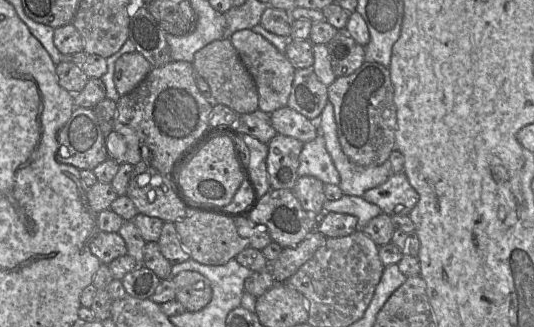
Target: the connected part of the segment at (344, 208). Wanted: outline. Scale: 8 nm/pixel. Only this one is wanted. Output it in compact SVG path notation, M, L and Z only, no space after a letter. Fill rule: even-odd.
M343 195L336 201L326 200L323 204L324 212L353 215L357 218L356 230L363 231L367 223L382 213L375 204L367 202L363 197Z

